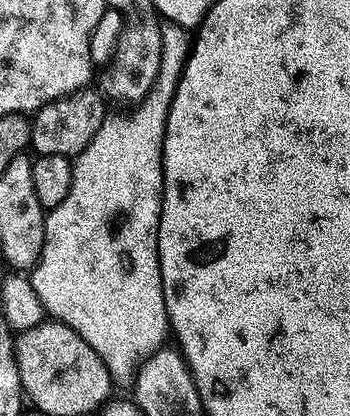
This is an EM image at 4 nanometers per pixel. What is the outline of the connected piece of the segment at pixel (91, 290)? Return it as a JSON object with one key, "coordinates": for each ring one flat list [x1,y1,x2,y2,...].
{"coordinates":[[164,22,160,27,162,32,162,64,156,77,156,83,152,91,142,103,142,108,136,108,132,118,105,117,104,123,98,128,94,140,86,144,86,148,80,154,75,155,72,164,72,183,70,192,62,204,58,204,53,210,47,211,44,216,44,247,40,253,40,260,32,267,30,279,38,300,44,305,45,311,55,321,64,322,74,330,105,362,106,368,112,374,115,385,133,385,136,371,151,356,155,350,165,345,164,337,169,337,168,313,164,307,164,289,162,288,162,272,160,271,160,253,158,252,158,224,160,223,160,205,164,199,164,129,168,123,168,113,172,107,172,98,176,94,176,85,180,83,180,74,188,63,190,53,190,34,185,27,175,26,173,22]]}

